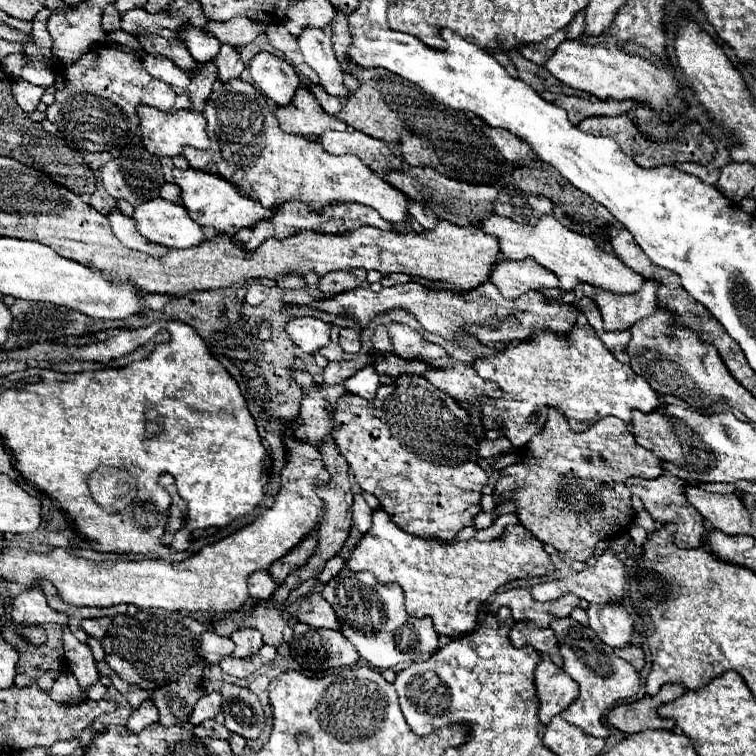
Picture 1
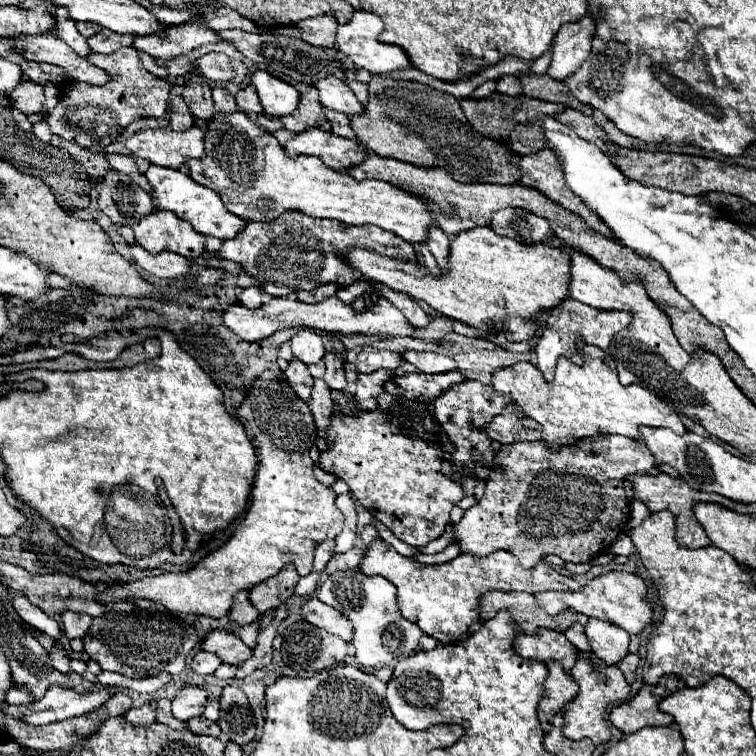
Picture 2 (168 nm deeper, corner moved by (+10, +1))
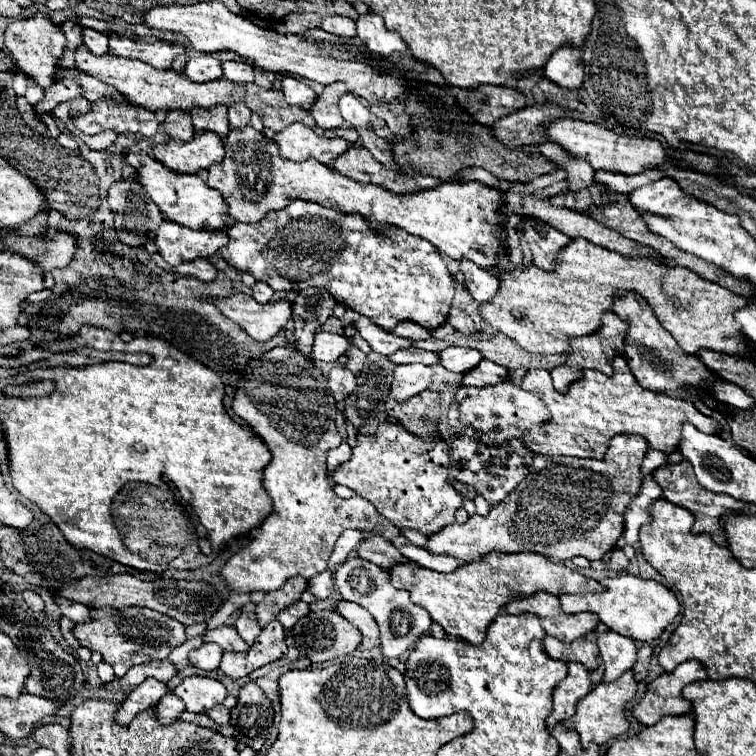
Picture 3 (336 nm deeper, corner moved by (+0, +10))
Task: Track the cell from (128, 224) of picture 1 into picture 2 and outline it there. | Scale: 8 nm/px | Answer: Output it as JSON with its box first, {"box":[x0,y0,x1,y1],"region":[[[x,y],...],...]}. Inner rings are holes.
{"box":[129,242,189,278],"region":[[[139,242],[131,244],[129,252],[139,268],[157,278],[175,278],[175,276],[185,276],[189,272],[189,260],[173,252],[149,254]]]}

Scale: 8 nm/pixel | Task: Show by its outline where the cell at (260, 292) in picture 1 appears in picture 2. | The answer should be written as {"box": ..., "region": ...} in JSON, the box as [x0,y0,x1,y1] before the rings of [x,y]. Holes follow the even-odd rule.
{"box":[237,286,263,308],"region":[[[253,286],[251,288],[245,288],[237,298],[247,308],[255,308],[255,306],[261,306],[263,304],[261,302],[261,290],[259,288],[253,288]]]}

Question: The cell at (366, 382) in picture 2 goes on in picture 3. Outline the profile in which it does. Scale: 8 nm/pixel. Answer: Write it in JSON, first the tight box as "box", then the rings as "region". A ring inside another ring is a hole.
{"box":[389,365,435,399],"region":[[[397,365],[389,395],[393,395],[395,399],[413,397],[421,389],[427,389],[431,385],[433,375],[435,375],[433,369],[425,367],[425,365]]]}

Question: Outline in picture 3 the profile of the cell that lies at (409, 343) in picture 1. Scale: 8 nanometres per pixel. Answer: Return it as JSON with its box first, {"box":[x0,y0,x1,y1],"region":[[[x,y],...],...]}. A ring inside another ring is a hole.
{"box":[439,347,483,373],"region":[[[447,347],[439,355],[441,355],[441,365],[453,373],[467,373],[483,359],[477,349],[467,349],[467,347]]]}

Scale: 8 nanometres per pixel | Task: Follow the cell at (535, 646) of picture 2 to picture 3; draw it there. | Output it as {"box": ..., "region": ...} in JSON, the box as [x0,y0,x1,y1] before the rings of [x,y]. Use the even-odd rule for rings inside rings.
{"box":[543,633,599,671],"region":[[[591,633],[591,637],[577,639],[573,643],[561,643],[555,637],[545,637],[543,641],[545,651],[551,659],[559,659],[565,663],[581,663],[589,671],[595,671],[599,667],[599,647],[597,647],[597,633]]]}

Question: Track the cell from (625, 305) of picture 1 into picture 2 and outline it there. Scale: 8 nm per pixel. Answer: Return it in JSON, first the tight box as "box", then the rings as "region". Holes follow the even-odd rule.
{"box":[535,298,633,380],"region":[[[565,298],[565,302],[556,306],[550,311],[549,320],[547,320],[547,330],[543,332],[537,348],[535,348],[535,356],[537,356],[537,368],[543,372],[545,380],[553,380],[555,374],[555,364],[559,356],[567,356],[569,360],[573,360],[575,364],[581,364],[581,354],[577,354],[577,346],[575,340],[577,336],[581,336],[587,344],[595,344],[603,350],[607,350],[611,338],[623,330],[625,326],[629,326],[633,314],[629,312],[619,312],[619,310],[597,310],[593,306],[585,306],[583,302],[577,302],[573,298]]]}

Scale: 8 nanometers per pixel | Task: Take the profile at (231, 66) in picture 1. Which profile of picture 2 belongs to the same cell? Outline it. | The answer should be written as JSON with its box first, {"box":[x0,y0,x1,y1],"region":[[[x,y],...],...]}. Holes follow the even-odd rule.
{"box":[213,86,237,112],"region":[[[221,86],[213,88],[213,100],[215,100],[217,110],[221,110],[221,112],[233,112],[237,108],[235,98],[225,88],[221,88]]]}

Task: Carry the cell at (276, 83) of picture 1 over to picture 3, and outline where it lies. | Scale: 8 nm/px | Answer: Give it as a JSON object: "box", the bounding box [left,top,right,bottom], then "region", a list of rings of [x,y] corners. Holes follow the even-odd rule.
{"box":[281,77,317,109],"region":[[[281,77],[281,83],[283,83],[283,95],[287,103],[299,105],[305,109],[309,109],[315,103],[317,93],[311,87],[307,87],[303,81],[295,77]]]}

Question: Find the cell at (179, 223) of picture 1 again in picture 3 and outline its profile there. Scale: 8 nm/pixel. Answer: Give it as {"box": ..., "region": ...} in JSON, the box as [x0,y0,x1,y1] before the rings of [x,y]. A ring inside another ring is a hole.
{"box":[155,221,229,267],"region":[[[163,221],[155,237],[159,253],[171,267],[185,261],[195,261],[199,257],[211,257],[215,251],[227,245],[227,241],[229,237],[225,231],[191,231],[171,221]]]}

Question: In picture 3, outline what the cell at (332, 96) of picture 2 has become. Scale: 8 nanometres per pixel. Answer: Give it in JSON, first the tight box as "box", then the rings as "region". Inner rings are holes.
{"box":[339,93,385,129],"region":[[[347,93],[341,97],[339,101],[339,109],[343,113],[343,119],[347,121],[347,125],[355,127],[355,129],[375,129],[375,127],[385,127],[385,121],[375,117],[363,103],[359,97]]]}

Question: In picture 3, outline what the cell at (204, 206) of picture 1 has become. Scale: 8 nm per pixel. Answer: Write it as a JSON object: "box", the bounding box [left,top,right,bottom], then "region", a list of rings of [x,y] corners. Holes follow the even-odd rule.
{"box":[125,151,231,231],"region":[[[127,151],[125,161],[137,171],[139,183],[145,187],[145,191],[149,193],[149,197],[153,199],[153,203],[159,207],[159,211],[167,221],[179,223],[189,229],[215,229],[215,231],[221,231],[231,223],[227,203],[223,201],[221,193],[207,187],[207,183],[201,181],[197,175],[169,173],[165,165],[151,159],[145,151]]]}

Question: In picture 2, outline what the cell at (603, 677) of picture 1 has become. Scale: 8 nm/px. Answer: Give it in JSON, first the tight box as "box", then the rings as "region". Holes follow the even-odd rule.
{"box":[563,652,629,744],"region":[[[579,652],[577,662],[571,670],[571,678],[579,682],[579,694],[565,706],[563,710],[563,734],[571,740],[583,740],[589,738],[593,740],[593,744],[601,744],[607,742],[611,738],[611,728],[609,722],[605,720],[607,708],[611,704],[623,702],[629,696],[629,684],[625,682],[625,676],[621,674],[621,670],[617,666],[605,666],[597,654],[591,652]]]}

